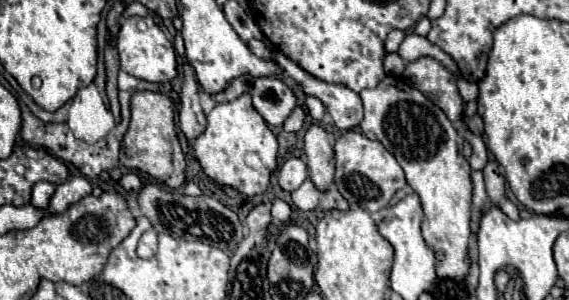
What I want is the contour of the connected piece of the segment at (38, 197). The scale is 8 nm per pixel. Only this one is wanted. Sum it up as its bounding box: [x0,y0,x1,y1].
[31,182,55,210]

